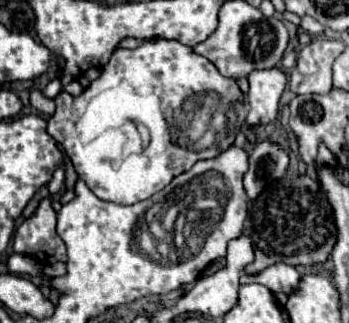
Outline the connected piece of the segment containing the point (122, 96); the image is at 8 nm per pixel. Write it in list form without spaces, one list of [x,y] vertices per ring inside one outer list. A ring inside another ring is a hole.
[[[156,39],[150,43],[144,43],[136,49],[118,49],[114,51],[112,59],[104,67],[102,75],[90,83],[90,87],[80,95],[72,97],[66,91],[60,93],[56,101],[56,113],[48,119],[48,133],[54,137],[56,143],[60,143],[66,149],[66,155],[70,157],[78,177],[90,187],[90,191],[104,199],[118,205],[134,205],[138,201],[144,201],[164,189],[176,175],[188,171],[196,161],[210,159],[220,153],[218,147],[210,147],[204,151],[182,151],[182,147],[174,145],[170,139],[170,131],[166,121],[166,111],[170,109],[170,103],[182,103],[193,95],[214,92],[234,103],[238,109],[244,100],[244,94],[239,89],[237,81],[221,75],[220,71],[202,55],[194,53],[192,47],[182,45],[174,39]],[[126,121],[134,123],[140,121],[150,129],[150,145],[146,149],[124,149],[124,141],[110,135],[110,127],[126,127]]]

